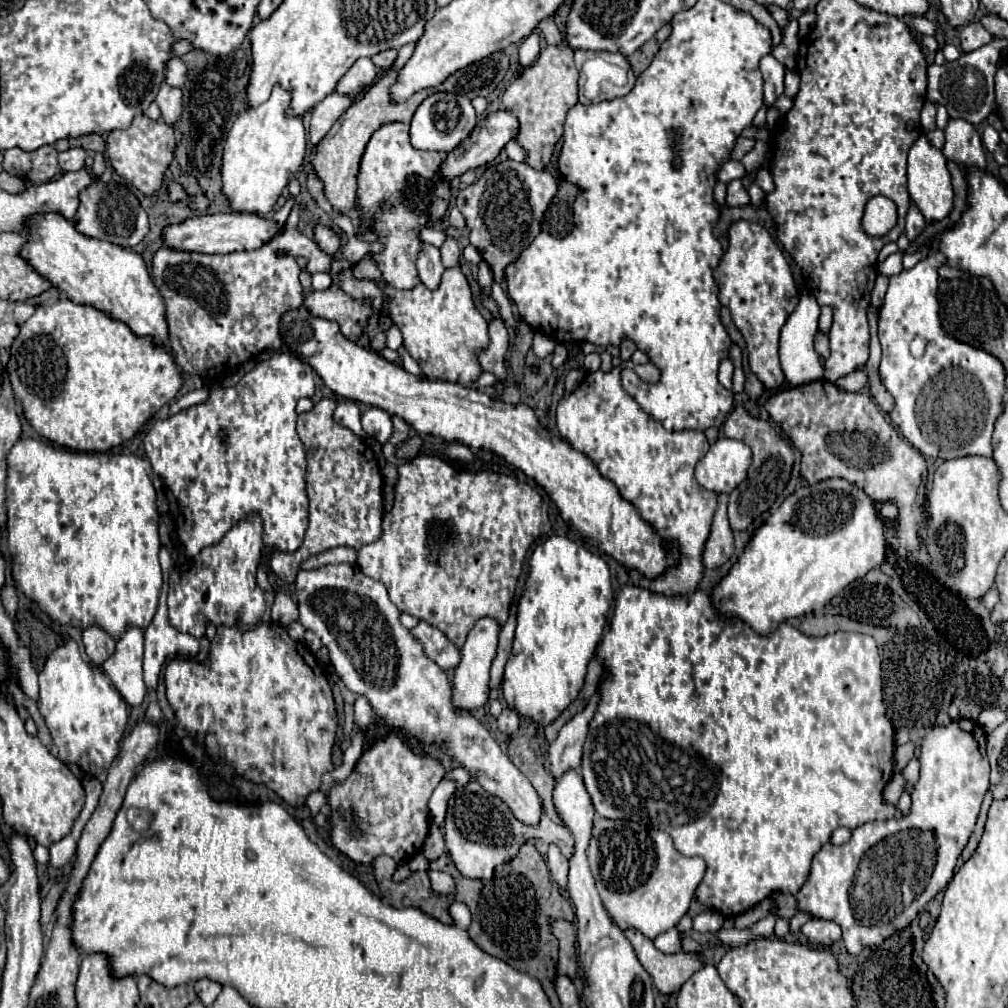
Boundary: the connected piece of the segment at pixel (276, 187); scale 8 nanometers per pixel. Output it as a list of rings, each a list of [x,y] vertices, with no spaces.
[[[274,85],[272,95],[268,101],[264,101],[258,107],[246,107],[240,111],[238,119],[234,121],[226,145],[224,145],[224,157],[222,157],[222,191],[230,199],[230,205],[234,211],[246,211],[246,213],[258,213],[266,215],[272,211],[276,199],[280,197],[282,189],[288,185],[288,179],[292,173],[296,173],[306,155],[306,129],[302,123],[302,117],[290,115],[290,93],[282,89],[280,85]]]

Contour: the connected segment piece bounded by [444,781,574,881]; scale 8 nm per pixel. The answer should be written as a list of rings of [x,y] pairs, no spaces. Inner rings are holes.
[[[470,781],[464,789],[458,789],[458,793],[450,797],[446,823],[444,823],[444,837],[446,837],[446,849],[456,869],[468,879],[482,879],[482,881],[494,877],[496,865],[506,861],[510,847],[512,847],[512,857],[514,857],[520,845],[530,837],[532,839],[540,837],[546,843],[556,843],[568,859],[570,859],[570,853],[574,853],[574,837],[570,837],[570,831],[564,825],[556,825],[554,821],[550,821],[548,815],[542,815],[542,821],[538,827],[522,825],[510,813],[510,809],[506,807],[502,799],[488,797],[476,781]],[[470,797],[478,797],[478,801],[472,801]]]

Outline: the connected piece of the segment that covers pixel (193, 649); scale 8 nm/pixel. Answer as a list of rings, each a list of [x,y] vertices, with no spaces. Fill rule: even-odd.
[[[168,547],[160,549],[160,565],[162,565],[162,589],[160,589],[160,599],[158,599],[158,611],[152,619],[152,623],[146,627],[144,637],[146,637],[146,649],[144,649],[144,683],[150,689],[156,689],[158,685],[158,675],[162,671],[162,667],[174,659],[174,657],[196,657],[200,651],[200,643],[198,639],[194,639],[188,633],[180,633],[176,629],[172,629],[168,625],[168,617],[166,617],[166,595],[168,595],[168,575],[174,569],[174,561],[172,561],[172,551]]]

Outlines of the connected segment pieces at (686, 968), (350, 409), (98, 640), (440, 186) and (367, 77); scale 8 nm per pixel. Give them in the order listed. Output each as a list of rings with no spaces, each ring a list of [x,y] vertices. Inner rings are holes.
[[[624,929],[626,939],[634,945],[636,957],[642,963],[642,967],[648,971],[648,975],[654,981],[654,987],[662,993],[662,995],[672,995],[678,993],[678,989],[702,967],[700,957],[696,953],[674,953],[674,955],[666,955],[660,953],[652,939],[648,939],[646,935],[642,935],[636,929]]]
[[[340,401],[338,407],[334,409],[334,421],[338,421],[338,425],[350,429],[360,439],[366,439],[366,433],[360,425],[360,409],[356,407],[354,401]]]
[[[98,625],[86,627],[82,631],[82,641],[84,641],[84,647],[86,647],[90,661],[96,665],[100,665],[114,651],[114,639]]]
[[[386,123],[374,131],[362,155],[358,173],[358,209],[364,221],[376,221],[376,231],[384,243],[384,251],[374,255],[382,277],[396,289],[412,289],[420,283],[416,273],[416,255],[420,251],[418,229],[442,219],[448,209],[446,185],[438,177],[438,165],[444,153],[420,151],[410,145],[408,123]]]
[[[358,59],[348,69],[348,73],[338,81],[336,93],[346,97],[356,97],[374,83],[374,77],[376,77],[376,65],[372,63],[372,59]]]

